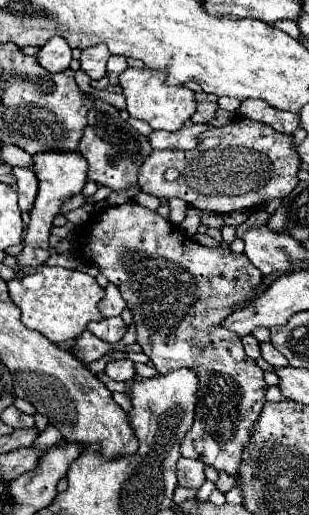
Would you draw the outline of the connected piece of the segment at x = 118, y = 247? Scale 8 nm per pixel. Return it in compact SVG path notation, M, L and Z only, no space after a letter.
M126 202L126 204L122 204L122 206L108 206L108 208L104 208L104 210L96 216L96 222L92 224L92 228L90 228L90 226L84 226L84 228L78 232L78 244L80 244L82 256L84 256L86 260L90 258L90 262L96 264L98 270L100 270L112 284L116 284L116 286L120 288L122 298L126 300L126 304L128 304L128 308L130 308L130 312L132 312L132 316L134 316L136 342L142 346L142 352L152 360L154 368L156 368L160 374L170 372L170 370L176 370L176 368L192 368L192 370L196 370L196 374L198 374L200 388L198 388L198 402L196 402L196 418L194 418L192 430L190 430L190 432L186 434L186 438L182 440L182 448L180 448L180 450L182 450L182 456L184 456L184 458L196 458L196 460L204 462L206 466L212 466L212 468L216 468L216 470L224 470L224 472L228 472L228 474L232 474L232 476L238 476L240 454L242 454L242 448L244 448L244 444L248 442L248 438L250 438L250 434L252 434L252 432L250 432L252 424L254 424L254 422L258 420L258 416L260 416L260 408L266 404L264 392L266 392L268 384L264 382L262 370L256 366L256 362L246 356L240 338L236 338L236 334L230 332L230 330L222 330L222 328L224 328L224 326L222 326L222 320L224 320L238 304L242 304L242 302L254 292L254 286L258 286L260 280L262 280L260 270L258 270L256 266L252 266L252 262L250 262L244 254L236 254L236 252L224 250L224 248L206 248L206 246L196 244L192 238L186 238L186 236L182 234L182 230L175 228L162 216L156 214L156 212L138 206L136 202Z

